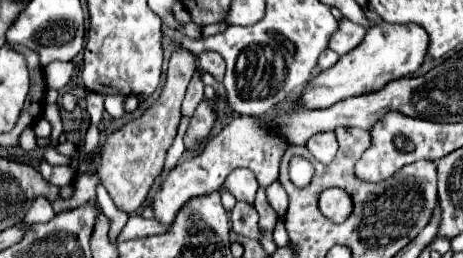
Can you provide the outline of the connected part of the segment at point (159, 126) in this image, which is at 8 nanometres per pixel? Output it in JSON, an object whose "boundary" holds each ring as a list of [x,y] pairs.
{"boundary":[[[178,47],[170,61],[168,61],[168,73],[166,73],[166,85],[164,91],[160,95],[160,105],[162,105],[162,117],[156,119],[146,119],[146,121],[138,121],[138,123],[128,123],[124,125],[124,129],[112,133],[98,157],[96,169],[90,169],[88,173],[80,175],[78,181],[74,183],[74,195],[68,201],[56,201],[54,203],[54,211],[68,211],[68,209],[76,209],[80,205],[84,205],[90,199],[96,199],[96,185],[98,181],[104,183],[104,187],[108,189],[110,197],[114,199],[116,207],[120,207],[126,213],[138,211],[148,195],[150,185],[154,183],[154,179],[160,175],[162,165],[164,165],[164,155],[168,151],[168,147],[172,145],[174,137],[176,137],[176,129],[178,129],[178,119],[180,119],[180,103],[184,99],[184,91],[192,79],[196,71],[196,57],[192,55],[192,51]]]}

